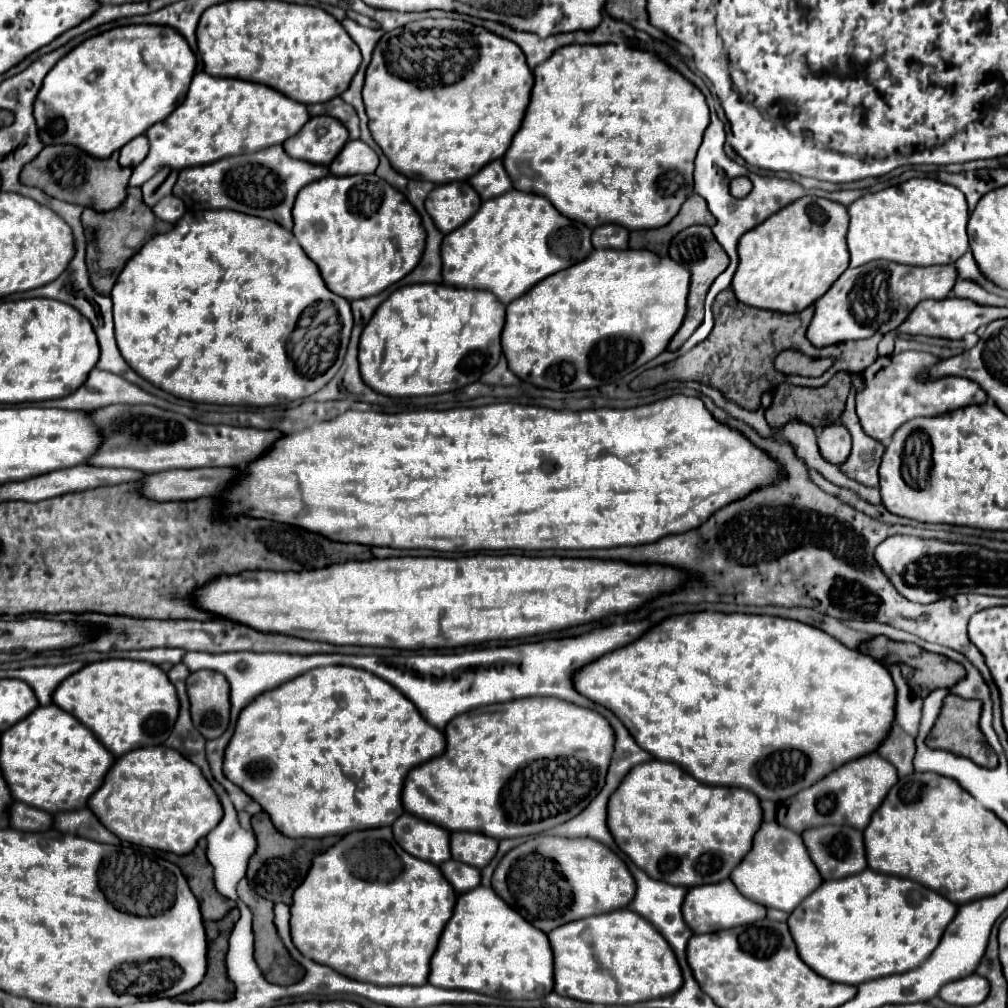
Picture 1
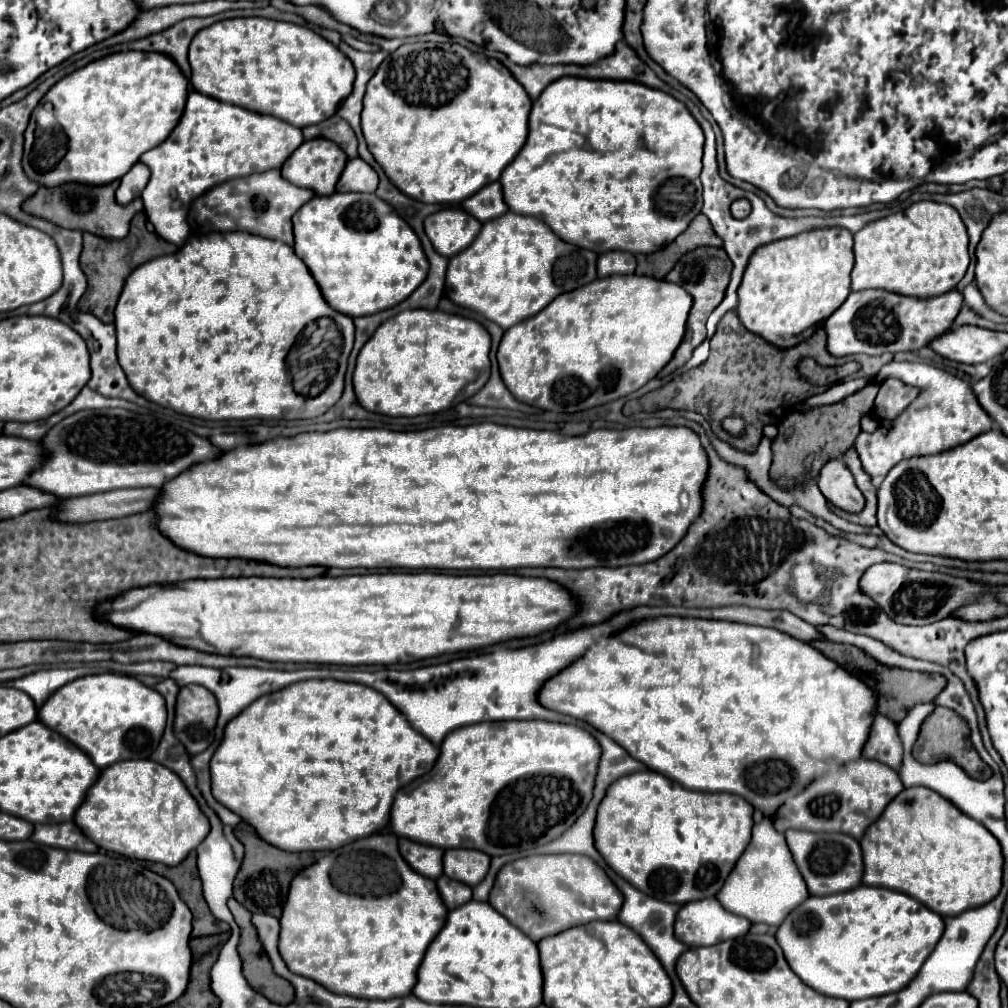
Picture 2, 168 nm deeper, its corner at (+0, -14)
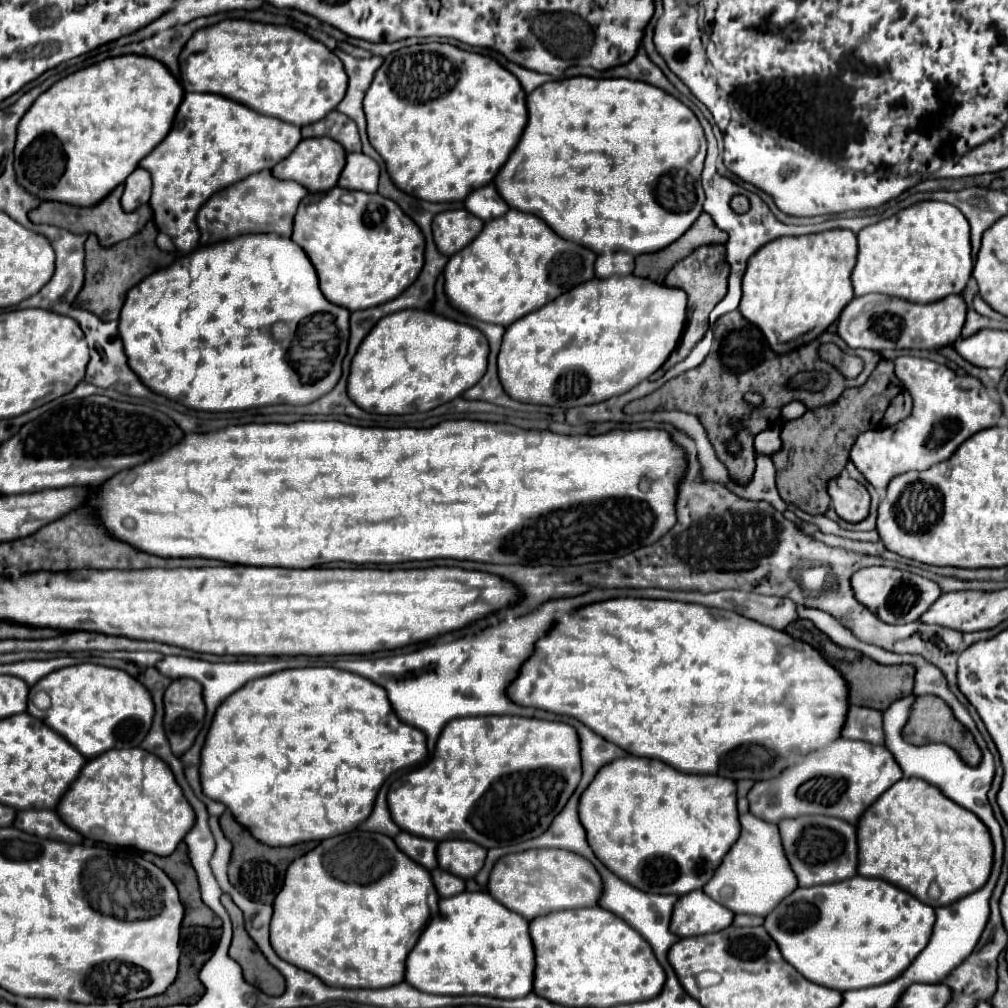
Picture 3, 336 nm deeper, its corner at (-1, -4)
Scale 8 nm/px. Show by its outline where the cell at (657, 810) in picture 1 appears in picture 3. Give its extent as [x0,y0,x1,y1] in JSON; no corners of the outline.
[578,756,740,896]

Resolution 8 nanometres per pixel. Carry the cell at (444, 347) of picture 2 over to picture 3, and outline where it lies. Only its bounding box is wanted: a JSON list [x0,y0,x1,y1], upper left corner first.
[348,310,488,414]

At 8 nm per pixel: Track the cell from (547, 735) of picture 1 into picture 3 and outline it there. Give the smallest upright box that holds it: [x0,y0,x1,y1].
[388,716,580,848]

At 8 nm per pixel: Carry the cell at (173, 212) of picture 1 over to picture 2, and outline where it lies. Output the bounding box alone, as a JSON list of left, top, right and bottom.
[139,92,303,246]

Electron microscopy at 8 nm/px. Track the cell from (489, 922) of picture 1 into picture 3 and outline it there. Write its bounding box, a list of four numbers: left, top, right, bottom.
[406,892,534,998]

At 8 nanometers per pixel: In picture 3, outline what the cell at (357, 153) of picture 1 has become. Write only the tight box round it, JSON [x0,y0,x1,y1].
[338,154,378,192]

